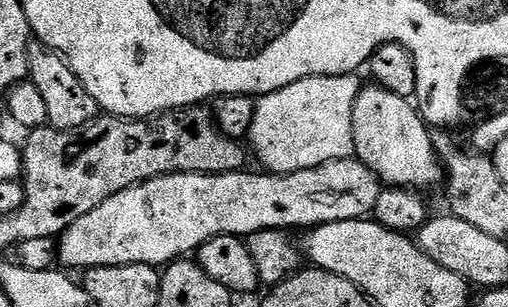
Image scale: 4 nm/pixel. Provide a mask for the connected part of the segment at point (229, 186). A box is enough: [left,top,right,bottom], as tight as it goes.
[56,157,383,271]

